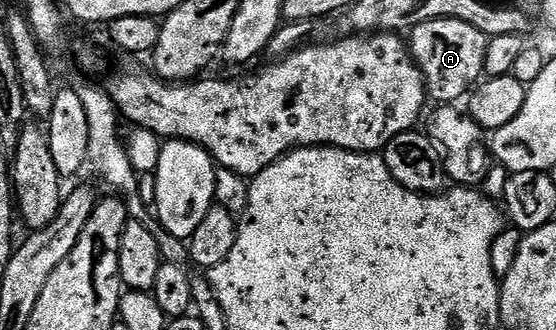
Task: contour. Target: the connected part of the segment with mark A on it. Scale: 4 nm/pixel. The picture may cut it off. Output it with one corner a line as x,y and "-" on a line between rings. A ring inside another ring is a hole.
434,20
411,29
411,57
425,78
428,97
436,105
454,105
480,83
484,75
487,41
488,37
481,30
460,20

